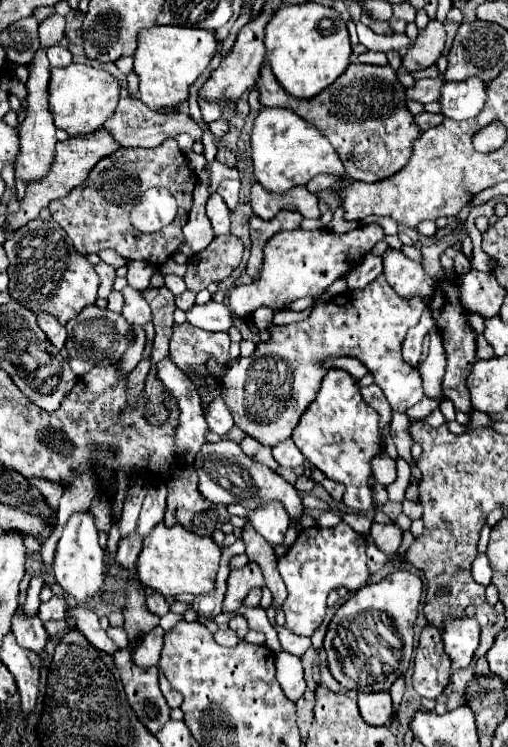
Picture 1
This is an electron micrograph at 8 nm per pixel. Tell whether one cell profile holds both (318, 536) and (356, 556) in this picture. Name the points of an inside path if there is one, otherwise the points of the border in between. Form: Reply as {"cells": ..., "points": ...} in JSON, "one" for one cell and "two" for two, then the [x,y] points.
{"cells":"one","points":[[333,551]]}

